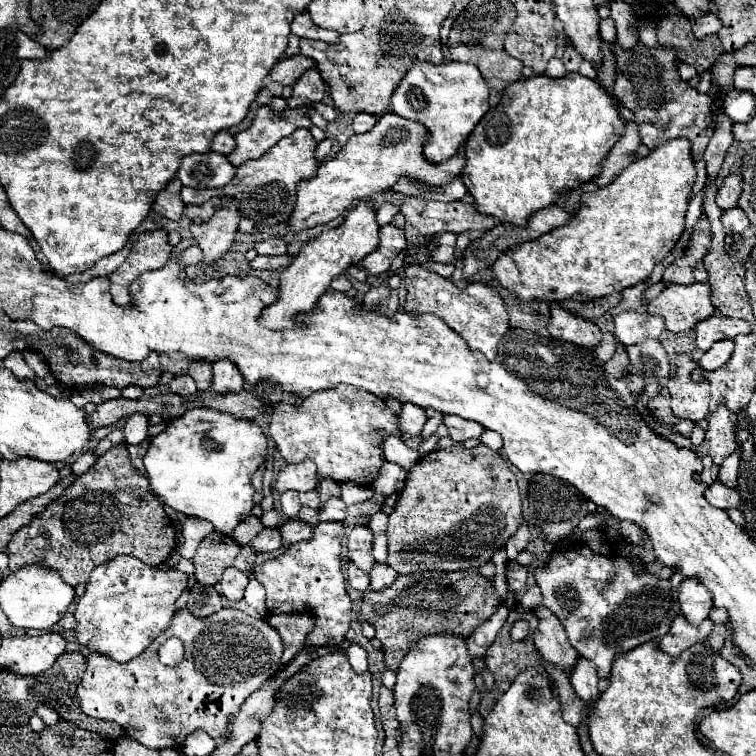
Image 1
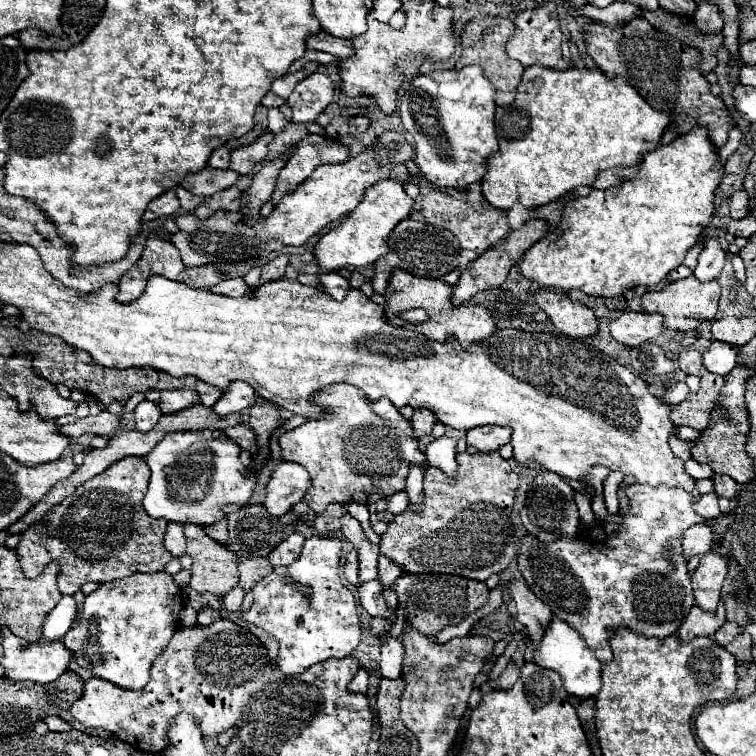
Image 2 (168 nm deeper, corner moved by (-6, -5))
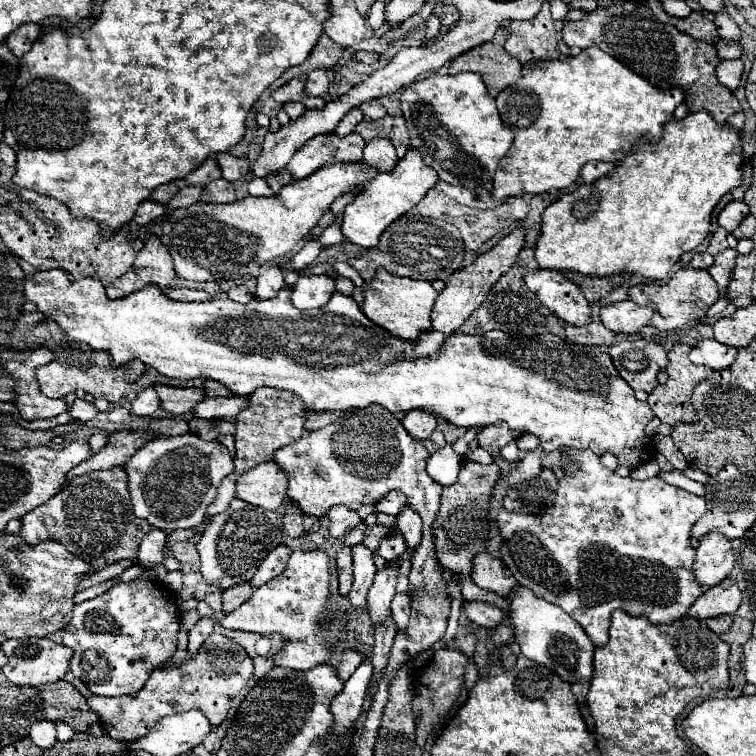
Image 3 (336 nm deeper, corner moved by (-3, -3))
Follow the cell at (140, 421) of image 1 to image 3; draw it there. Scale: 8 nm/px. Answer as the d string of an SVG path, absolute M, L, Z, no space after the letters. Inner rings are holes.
M152 387L138 393L138 397L132 401L132 413L138 417L152 417L160 407L160 399L156 397L156 391Z

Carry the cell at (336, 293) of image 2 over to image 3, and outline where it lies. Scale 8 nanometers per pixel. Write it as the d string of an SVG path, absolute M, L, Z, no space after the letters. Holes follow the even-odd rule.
M300 275L300 279L292 287L292 305L300 311L320 309L328 303L332 293L334 293L334 281L328 275L316 275L316 277Z

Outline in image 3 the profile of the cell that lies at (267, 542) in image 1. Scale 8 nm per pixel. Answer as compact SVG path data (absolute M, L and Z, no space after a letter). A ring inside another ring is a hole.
M244 583L244 585L238 585L238 587L228 589L226 593L222 593L222 611L224 611L224 613L232 613L232 611L234 611L236 607L240 607L252 593L254 593L254 589L250 587L250 583Z

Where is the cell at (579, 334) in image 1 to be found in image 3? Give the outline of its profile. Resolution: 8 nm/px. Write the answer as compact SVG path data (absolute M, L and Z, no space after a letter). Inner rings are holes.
M536 269L524 277L528 289L546 305L554 315L570 325L590 323L590 303L564 273L550 269Z

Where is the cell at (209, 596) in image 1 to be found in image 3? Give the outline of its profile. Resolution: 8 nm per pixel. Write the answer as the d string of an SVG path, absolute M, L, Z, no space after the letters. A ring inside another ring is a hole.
M200 619L200 621L192 627L192 631L190 631L190 635L188 635L188 653L196 655L198 649L204 645L204 641L208 639L208 635L210 635L212 631L214 631L214 621L212 621L212 619Z

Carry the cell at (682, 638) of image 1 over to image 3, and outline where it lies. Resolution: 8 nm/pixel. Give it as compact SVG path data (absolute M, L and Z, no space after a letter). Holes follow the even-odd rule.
M732 579L720 581L716 587L706 589L702 597L690 607L688 615L696 619L708 619L716 615L734 615L742 603L742 593Z

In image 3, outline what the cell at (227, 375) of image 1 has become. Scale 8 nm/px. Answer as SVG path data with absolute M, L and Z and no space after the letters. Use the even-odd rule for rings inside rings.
M214 397L214 399L204 399L196 405L196 415L200 419L220 419L220 417L236 417L244 407L248 407L246 397Z

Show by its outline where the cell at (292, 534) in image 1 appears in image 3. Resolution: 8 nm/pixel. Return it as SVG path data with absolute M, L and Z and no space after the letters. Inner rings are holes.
M278 545L274 551L268 553L268 557L262 561L262 565L258 567L256 575L252 577L250 585L254 589L258 589L258 585L264 585L272 579L276 579L284 569L286 569L286 563L288 563L288 557L290 557L290 549L284 547L284 545Z

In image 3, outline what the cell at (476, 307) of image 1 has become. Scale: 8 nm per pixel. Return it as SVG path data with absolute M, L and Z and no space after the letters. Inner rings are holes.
M378 267L376 277L362 285L364 291L364 303L362 313L388 333L394 333L394 337L404 337L406 341L414 341L422 331L430 327L430 311L438 297L434 287L428 281L414 281L404 277L394 277L386 269Z

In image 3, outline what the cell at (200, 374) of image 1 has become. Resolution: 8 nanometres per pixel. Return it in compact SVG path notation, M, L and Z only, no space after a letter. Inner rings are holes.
M204 381L204 391L206 391L206 397L228 397L228 395L232 395L232 391L224 389L224 385L220 385L218 381Z

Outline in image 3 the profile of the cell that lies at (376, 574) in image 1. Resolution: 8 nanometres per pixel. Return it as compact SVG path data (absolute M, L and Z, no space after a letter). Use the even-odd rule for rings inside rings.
M392 529L392 533L388 537L384 537L384 541L380 541L378 553L386 559L386 561L394 561L394 559L402 559L406 551L404 545L404 537L400 537L400 529Z

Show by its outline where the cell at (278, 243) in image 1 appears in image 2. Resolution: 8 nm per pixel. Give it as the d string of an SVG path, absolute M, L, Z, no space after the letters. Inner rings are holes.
M279 255L279 257L275 257L275 259L269 259L269 261L263 265L263 271L261 271L261 283L281 279L283 273L285 273L287 263L289 263L289 257L287 257L287 255Z

